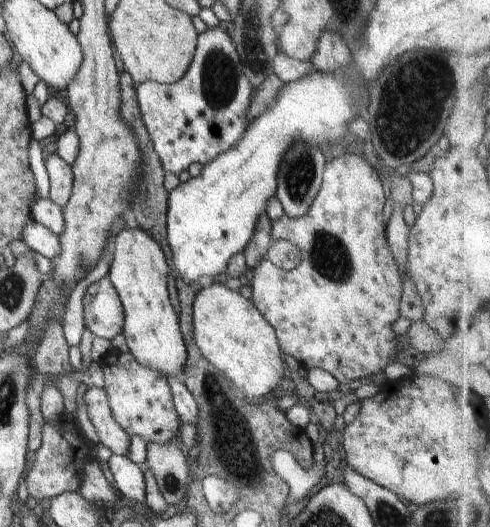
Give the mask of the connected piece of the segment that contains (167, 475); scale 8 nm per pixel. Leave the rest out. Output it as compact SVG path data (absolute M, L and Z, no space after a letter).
M148 443L143 464L155 477L158 490L169 505L177 505L189 491L189 467L187 458L174 443L159 445Z

